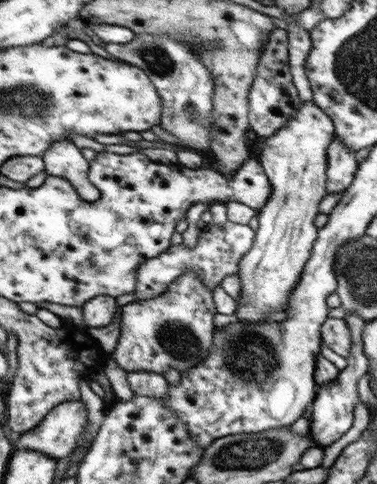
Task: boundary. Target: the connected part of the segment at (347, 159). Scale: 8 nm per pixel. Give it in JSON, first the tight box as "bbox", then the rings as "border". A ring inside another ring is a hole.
{"bbox":[327,135,359,194],"border":[[[336,135],[327,149],[327,194],[337,194],[347,189],[353,181],[359,162],[354,155],[356,150],[346,147]]]}

